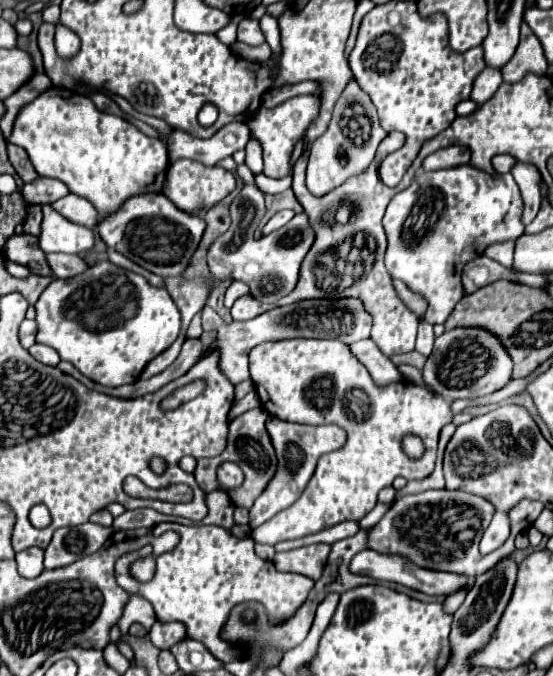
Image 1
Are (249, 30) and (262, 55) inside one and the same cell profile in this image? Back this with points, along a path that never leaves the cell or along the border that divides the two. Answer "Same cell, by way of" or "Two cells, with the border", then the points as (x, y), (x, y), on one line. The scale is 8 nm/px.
Two cells, with the border (237, 40), (249, 46), (258, 46), (262, 43), (265, 43), (265, 41)

